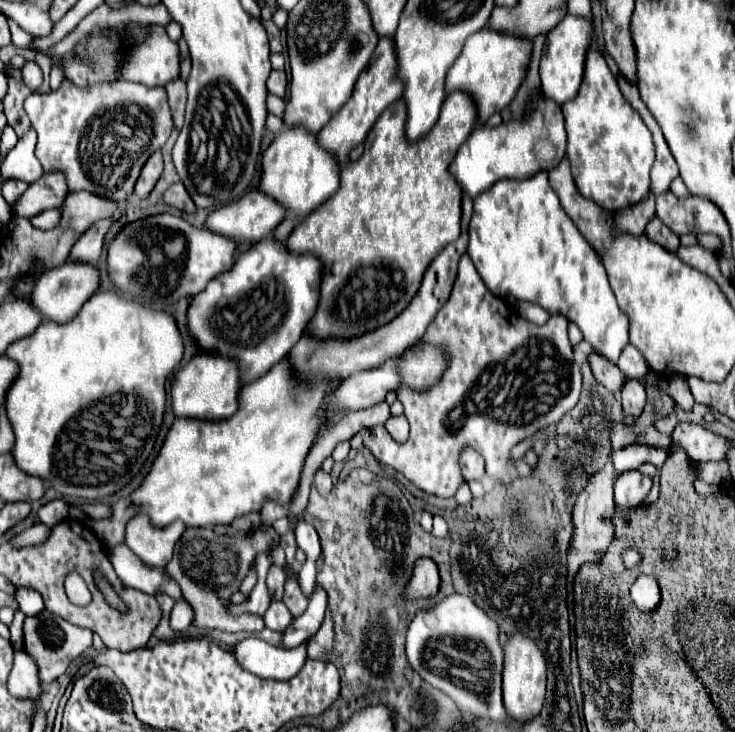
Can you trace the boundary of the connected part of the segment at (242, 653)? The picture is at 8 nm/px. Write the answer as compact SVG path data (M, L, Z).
M245 638L233 646L233 656L239 662L239 666L261 678L289 680L305 664L307 646L309 642L303 642L297 648L283 650L259 638Z

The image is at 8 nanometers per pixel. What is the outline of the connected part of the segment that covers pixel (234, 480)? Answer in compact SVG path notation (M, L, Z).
M283 360L281 364L273 366L265 376L261 376L259 380L251 382L241 390L239 408L231 418L221 422L177 418L171 424L167 438L161 446L161 452L155 458L149 474L143 478L141 486L131 492L131 498L117 500L111 506L109 518L89 520L89 528L105 544L105 548L113 548L125 542L125 526L129 522L127 508L131 502L135 502L139 512L147 514L151 524L157 528L163 528L175 520L181 520L185 526L195 526L195 528L205 528L207 524L209 526L231 524L239 516L260 512L267 498L285 504L293 496L293 490L299 484L305 456L319 432L319 422L323 418L323 396L337 386L337 384L321 384L315 386L311 392L305 390L297 398L293 398L291 396L293 384L295 384L293 372L289 364Z

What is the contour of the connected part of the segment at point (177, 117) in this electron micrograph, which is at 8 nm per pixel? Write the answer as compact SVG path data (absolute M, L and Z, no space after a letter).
M177 78L165 86L169 96L169 106L173 110L173 122L177 128L183 126L185 118L185 102L187 102L187 82L183 78Z

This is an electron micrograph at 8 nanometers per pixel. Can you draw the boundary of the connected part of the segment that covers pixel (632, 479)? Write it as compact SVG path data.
M629 470L617 476L615 482L615 502L627 512L633 506L641 506L643 496L653 485L651 476L643 476L639 470Z

